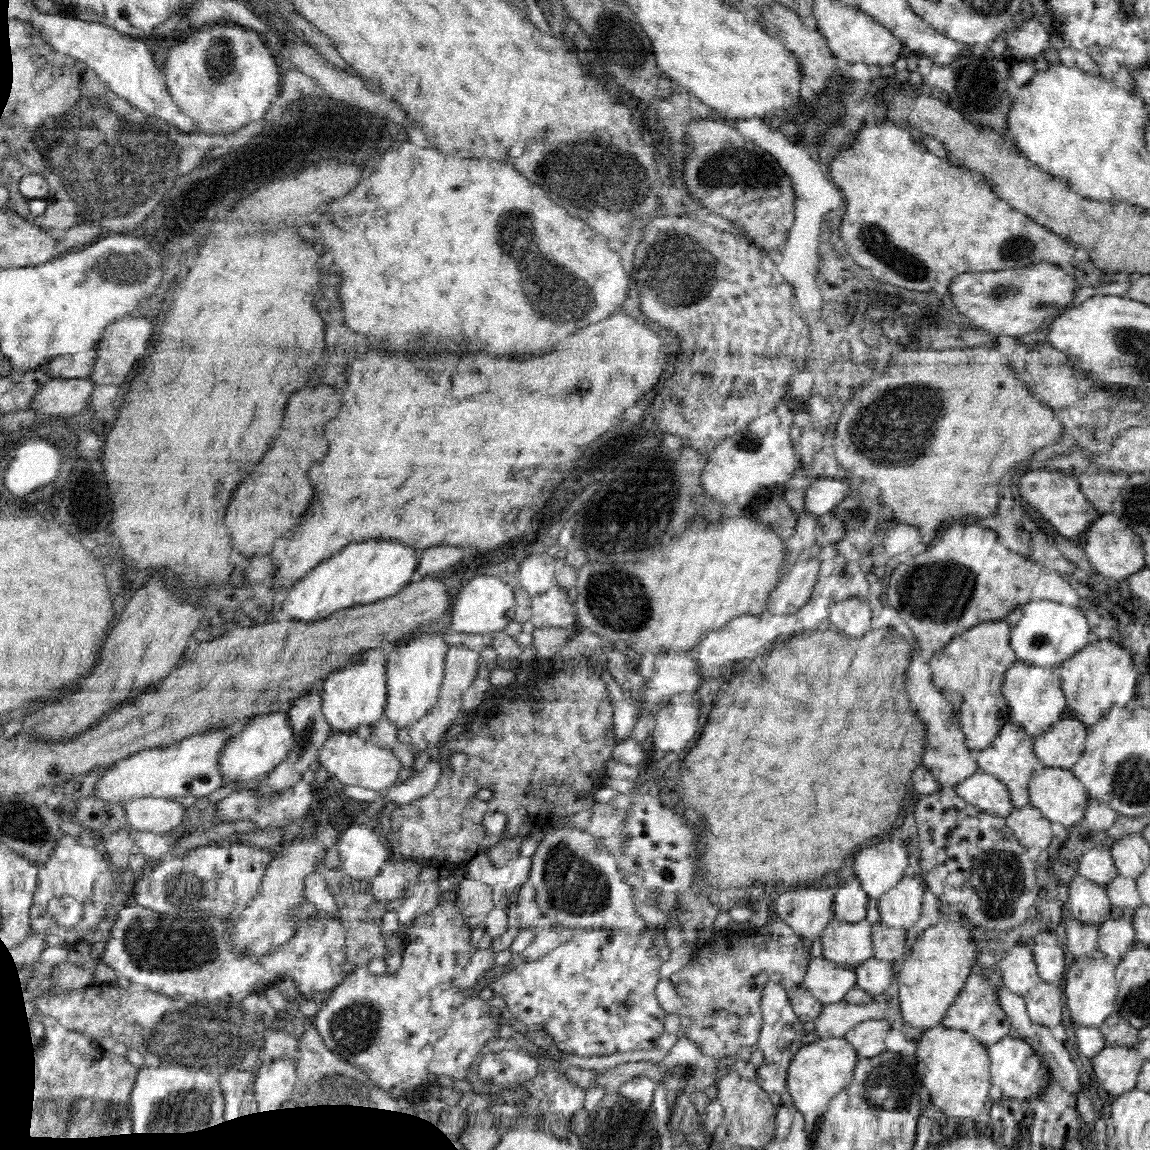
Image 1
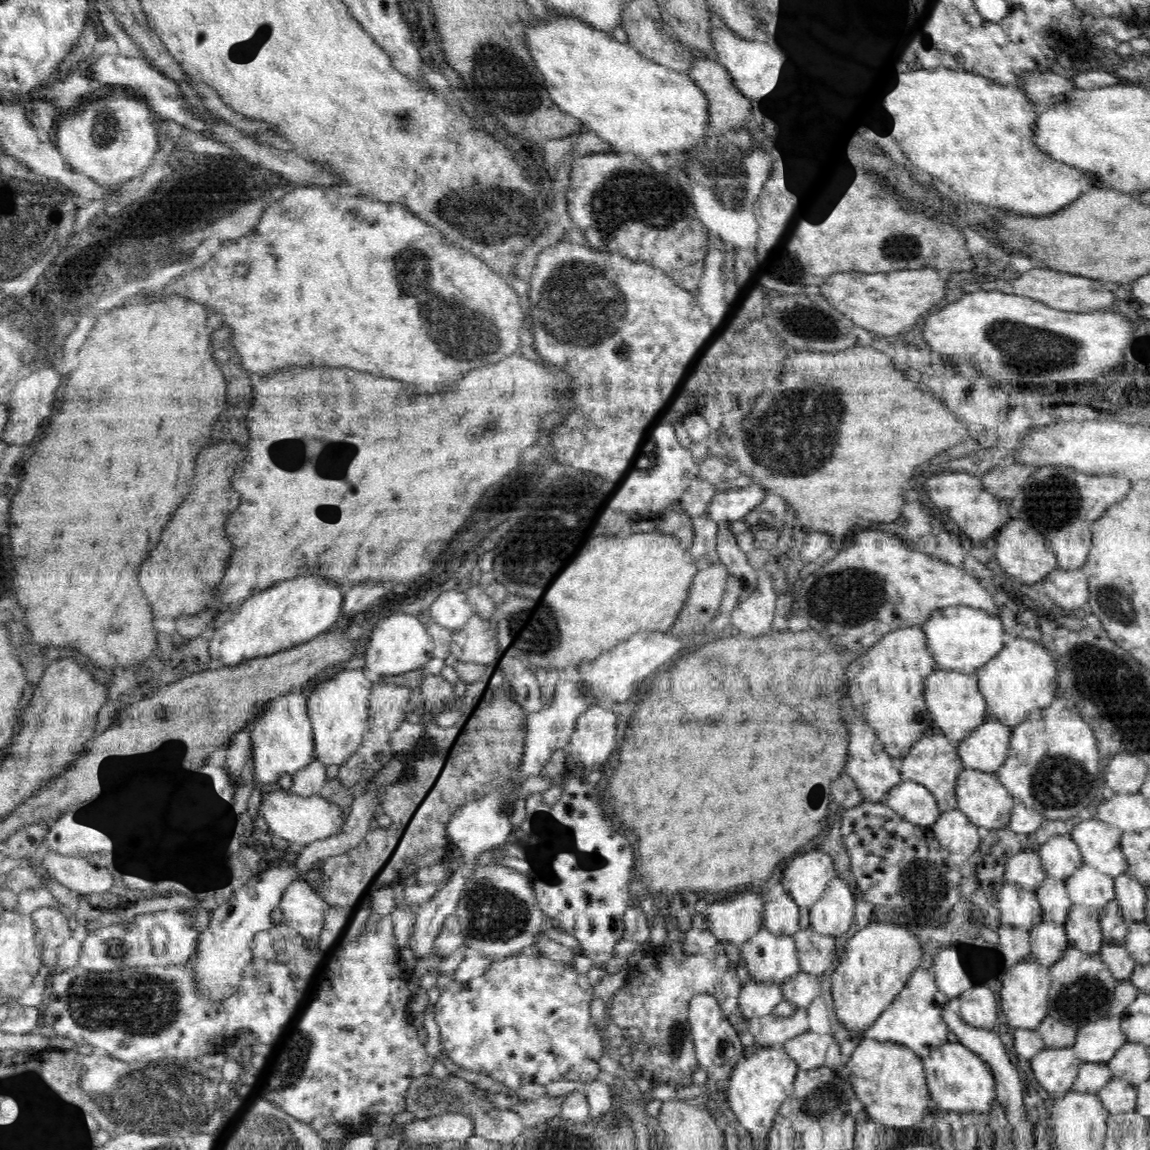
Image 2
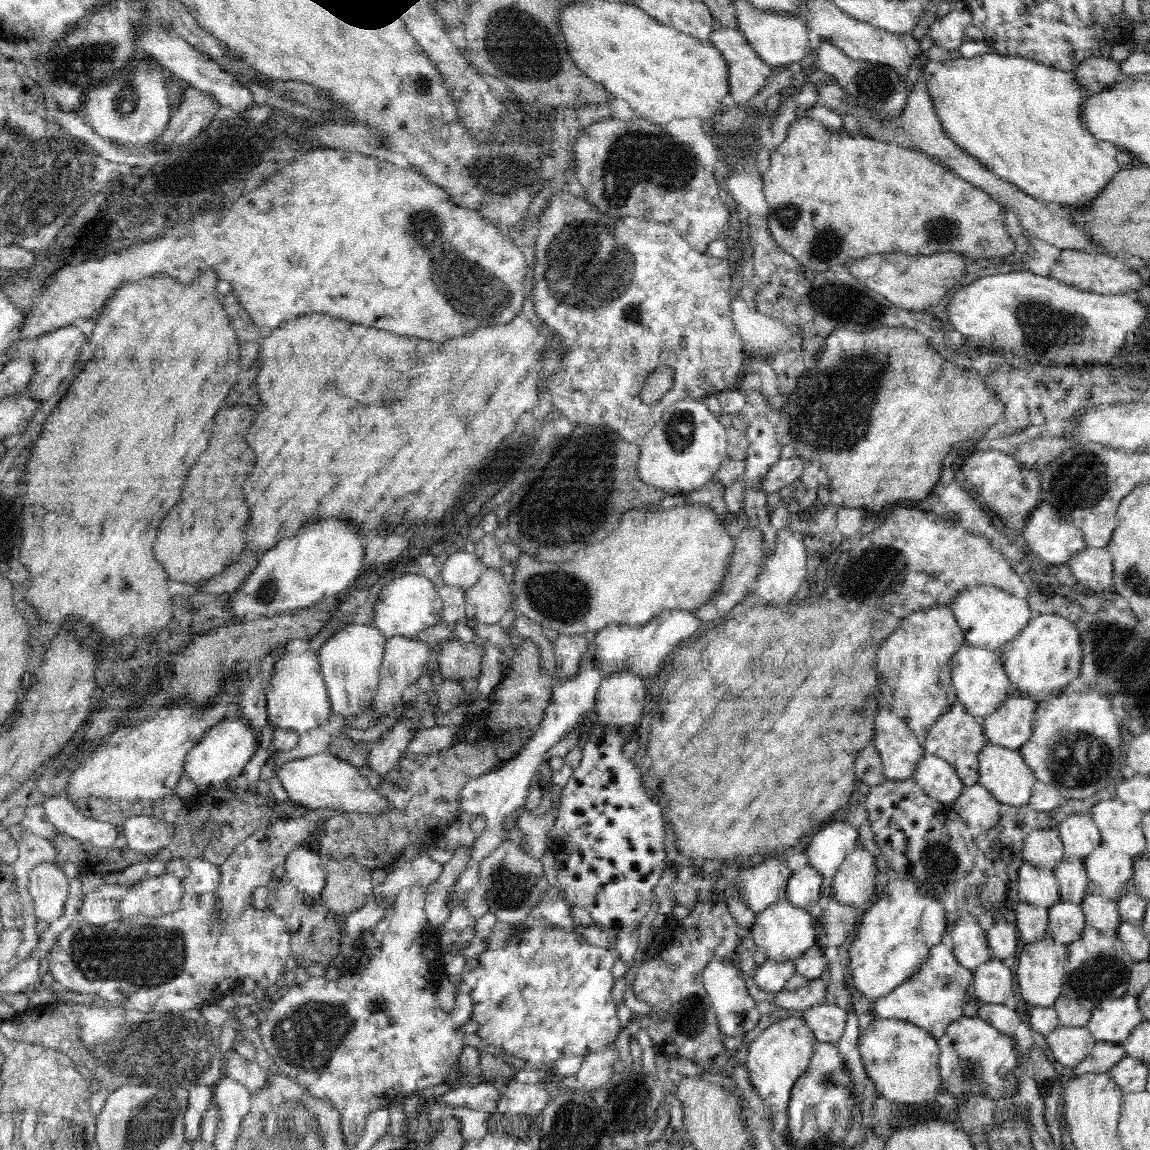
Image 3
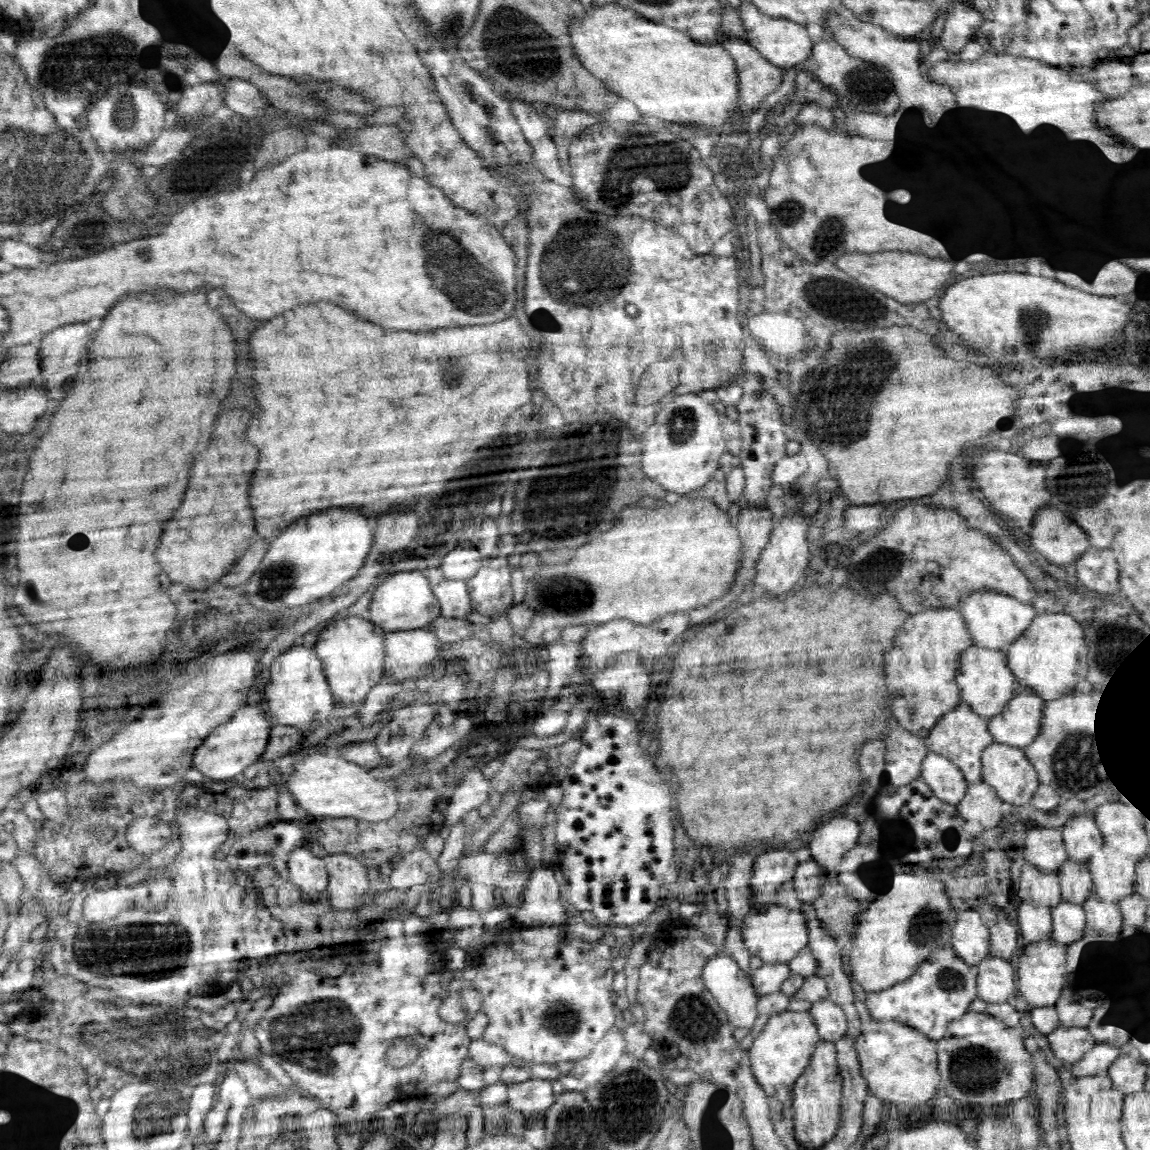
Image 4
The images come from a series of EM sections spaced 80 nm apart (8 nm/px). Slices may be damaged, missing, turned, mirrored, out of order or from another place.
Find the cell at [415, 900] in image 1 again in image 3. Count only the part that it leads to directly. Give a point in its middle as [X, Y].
[425, 872]

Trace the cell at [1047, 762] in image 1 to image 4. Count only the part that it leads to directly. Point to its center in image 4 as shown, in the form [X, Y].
[1020, 723]

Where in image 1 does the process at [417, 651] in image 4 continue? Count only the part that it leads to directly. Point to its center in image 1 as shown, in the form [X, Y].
[461, 664]

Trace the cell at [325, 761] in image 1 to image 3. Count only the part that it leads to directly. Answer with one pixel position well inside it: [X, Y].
[323, 782]

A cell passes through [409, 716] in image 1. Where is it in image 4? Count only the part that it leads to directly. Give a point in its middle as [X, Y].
[354, 653]

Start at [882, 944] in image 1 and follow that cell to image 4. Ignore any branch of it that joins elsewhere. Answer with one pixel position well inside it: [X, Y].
[837, 912]

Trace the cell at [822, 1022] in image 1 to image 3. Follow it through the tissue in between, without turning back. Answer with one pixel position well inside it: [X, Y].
[814, 994]

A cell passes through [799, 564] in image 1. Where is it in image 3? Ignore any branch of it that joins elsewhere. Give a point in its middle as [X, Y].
[746, 561]

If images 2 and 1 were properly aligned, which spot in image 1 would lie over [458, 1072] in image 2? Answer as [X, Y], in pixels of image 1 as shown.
[529, 1041]

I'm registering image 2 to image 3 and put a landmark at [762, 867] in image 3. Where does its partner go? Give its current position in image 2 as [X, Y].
[742, 891]

